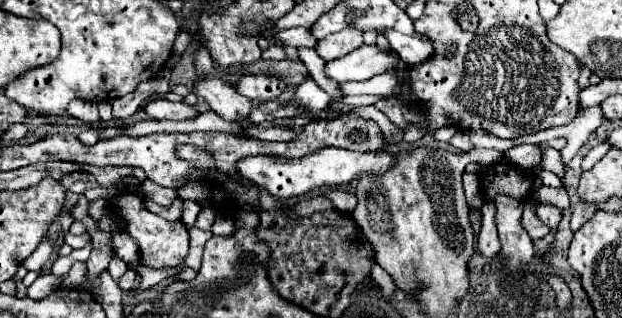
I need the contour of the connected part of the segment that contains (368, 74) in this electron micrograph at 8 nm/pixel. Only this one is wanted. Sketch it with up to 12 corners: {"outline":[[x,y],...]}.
{"outline":[[377,45],[329,61],[325,73],[367,81],[393,71],[397,55]]}

